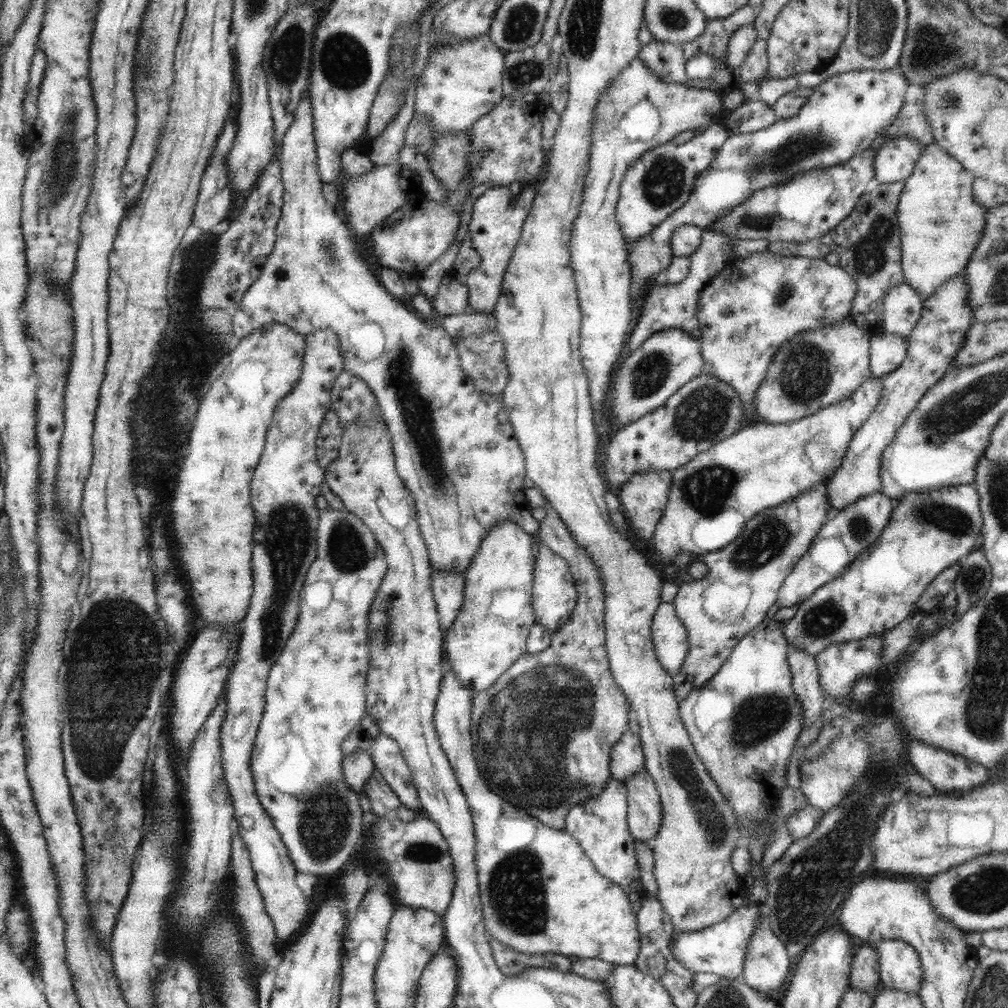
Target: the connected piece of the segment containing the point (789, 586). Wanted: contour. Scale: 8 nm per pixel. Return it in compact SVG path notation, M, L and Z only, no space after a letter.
M808 550L799 558L790 574L786 576L777 592L777 602L781 608L797 606L832 580L832 576L812 562Z

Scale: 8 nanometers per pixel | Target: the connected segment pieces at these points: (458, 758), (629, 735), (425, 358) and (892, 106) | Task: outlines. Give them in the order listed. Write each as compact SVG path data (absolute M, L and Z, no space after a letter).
M447 666L444 667L439 689L433 721L441 747L455 770L457 782L472 814L479 895L488 936L516 952L529 955L574 955L579 958L597 958L616 965L634 965L639 953L637 913L632 910L624 891L596 870L572 836L542 825L526 811L514 807L512 802L488 789L473 751L474 735L470 730L473 693Z
M630 730L624 734L610 753L610 772L612 779L625 782L640 771L645 770L645 758L639 735Z
M306 90L299 100L298 108L296 109L295 117L292 124L290 124L290 128L284 133L279 152L281 179L283 182L283 203L281 217L275 230L276 242L274 243L272 252L268 255L269 259L265 262L261 275L256 278L254 284L251 284L250 288L243 294L242 301L238 306L231 311L233 334L234 337L241 340L254 333L254 331L270 325L270 323L282 323L282 325L290 327L294 333L304 336L322 329L330 329L338 335L342 361L344 361L344 371L366 382L370 390L374 393L378 406L382 411L383 420L385 420L393 447L398 476L400 476L404 486L414 496L413 499L417 512L416 522L418 522L418 526L421 528L422 538L427 544L431 568L449 570L450 573L454 571L454 573L465 574L474 555L478 552L487 530L490 530L491 526L499 524L503 518L509 518L517 522L522 527L522 530L525 530L530 535L535 535L539 529L540 523L532 517L532 513L530 513L531 506L528 506L528 501L525 497L525 486L523 483L524 477L527 476L525 471L525 456L520 445L518 445L518 441L516 441L513 426L508 418L508 413L505 411L504 403L500 399L478 390L472 380L462 372L460 362L458 362L458 351L455 342L452 342L446 336L446 332L442 328L428 328L427 321L420 315L413 314L406 306L402 306L399 300L381 285L376 273L368 269L362 261L361 255L352 241L352 233L347 227L346 222L340 215L340 212L336 212L335 208L326 202L322 194L323 182L321 181L317 167L317 144L315 143L312 113L310 93Z
M895 69L886 70L865 70L865 71L852 71L849 73L842 73L834 75L833 77L827 78L822 81L818 86L813 88L812 95L806 101L806 104L802 105L802 108L790 118L777 119L774 121L773 125L767 126L765 129L757 130L754 132L744 133L744 134L730 134L726 139L726 142L722 145L722 148L718 151L718 154L714 157L711 165L702 171L702 174L695 180L692 192L690 193L689 199L680 207L677 208L664 222L661 222L656 228L653 228L646 236L634 241L631 247L627 250L627 262L629 263L631 269L631 285L630 285L630 299L638 300L644 292L644 286L646 286L646 280L653 279L659 272L662 272L670 263L673 257L673 252L670 246L670 239L672 238L673 232L680 225L696 225L701 229L705 230L706 227L711 226L711 224L720 218L723 214L726 214L730 209L738 206L741 202L751 197L753 192L757 190L766 188L767 186L772 186L773 184L784 183L792 176L798 173L802 173L807 170L812 169L823 169L829 166L838 165L840 163L845 163L850 160L854 155L860 154L862 151L871 148L872 142L876 140L877 136L882 135L882 128L886 128L898 115L902 105L905 103L906 89L908 88L909 82L907 78L902 76L902 73Z

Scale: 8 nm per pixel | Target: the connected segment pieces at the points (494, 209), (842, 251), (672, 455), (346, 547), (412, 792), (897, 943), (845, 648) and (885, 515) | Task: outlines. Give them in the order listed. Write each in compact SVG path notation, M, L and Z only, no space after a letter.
M534 184L517 187L515 190L506 187L490 187L475 201L468 232L470 244L475 253L480 254L481 261L477 270L470 271L466 276L469 310L491 313L496 306L506 267L520 238L525 216L531 210L536 189Z
M905 181L879 184L872 192L862 193L854 210L826 234L808 242L769 242L765 250L782 256L822 259L830 253L838 254L839 266L850 274L857 288L850 318L862 331L871 336L876 335L882 332L880 324L888 289L904 281L901 267L901 230L897 223L897 206L904 187Z
M702 372L681 386L661 407L612 432L612 437L603 444L606 448L603 476L608 487L621 489L630 477L642 471L671 473L698 453L743 430L743 416L737 392L728 383Z
M346 508L319 511L317 555L306 573L305 582L333 582L333 601L324 610L299 610L296 626L267 678L265 707L254 741L250 770L258 801L262 802L264 811L280 833L297 870L294 878L296 885L308 902L315 901L313 892L317 877L330 877L335 871L344 869L365 833L360 795L352 791L344 779L342 743L365 714L366 677L370 662L367 618L386 571L385 552L360 518Z
M380 733L378 738L373 740L368 753L377 771L396 794L398 803L408 807L409 810L421 813L419 799L411 778L411 770L397 747L397 742Z
M888 939L874 945L882 986L918 994L923 977L918 951L900 940Z
M870 635L858 640L840 642L827 646L816 656L819 685L827 703L849 702L849 694L853 691L856 681L862 677L877 676L885 668L881 659L883 638L880 635Z
M879 491L859 498L842 510L830 509L827 512L828 518L818 531L816 539L838 537L845 544L850 558L856 558L858 553L872 548L884 527L889 523L894 505L894 499Z

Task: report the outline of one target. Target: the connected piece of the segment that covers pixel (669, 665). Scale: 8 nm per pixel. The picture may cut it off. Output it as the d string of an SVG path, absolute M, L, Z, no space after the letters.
M672 603L658 605L651 622L651 639L658 662L674 676L684 664L690 643Z

